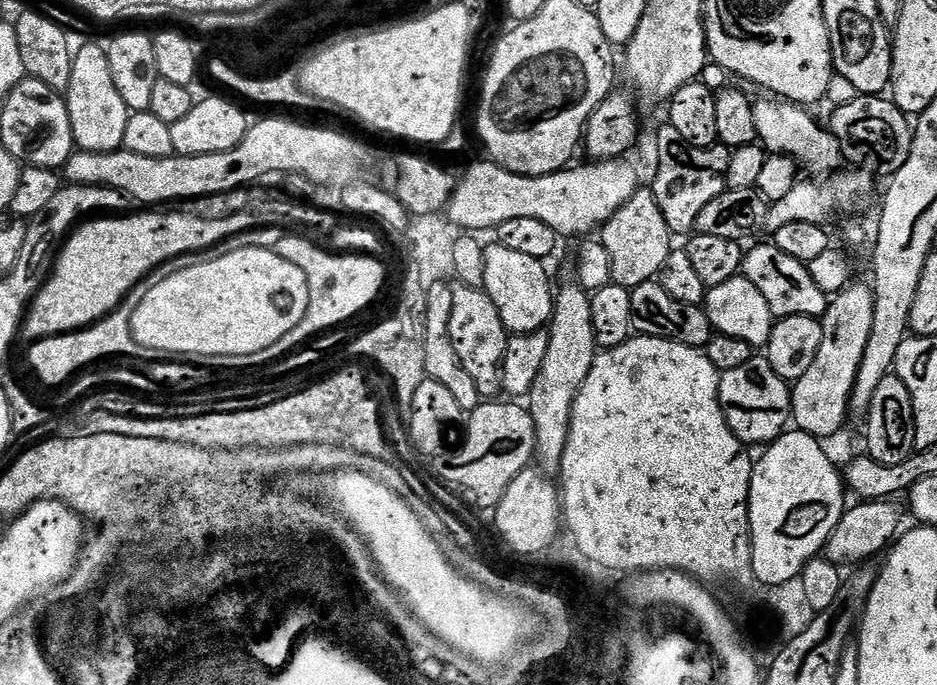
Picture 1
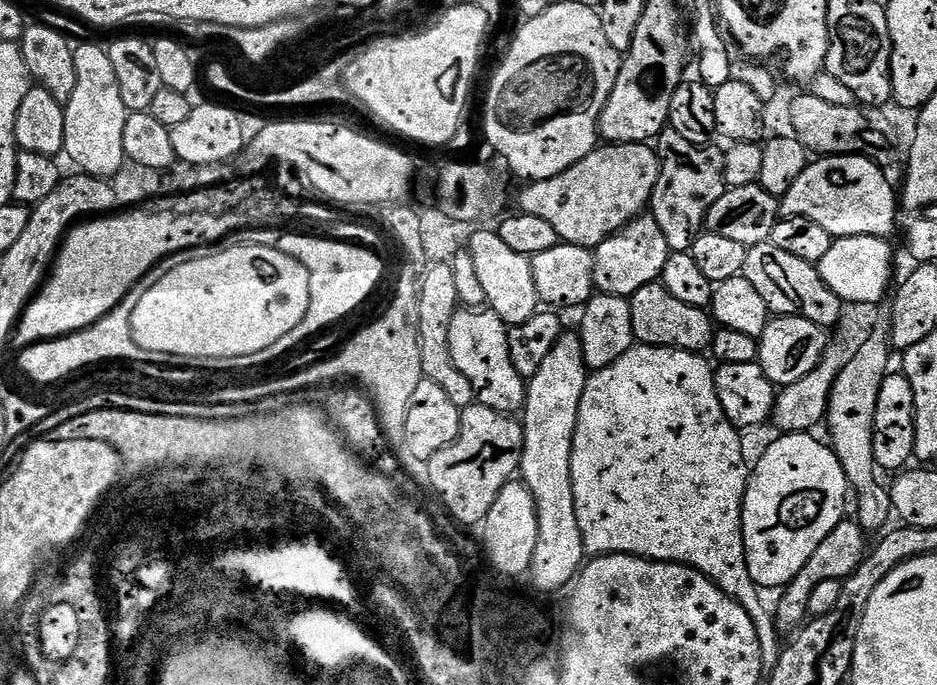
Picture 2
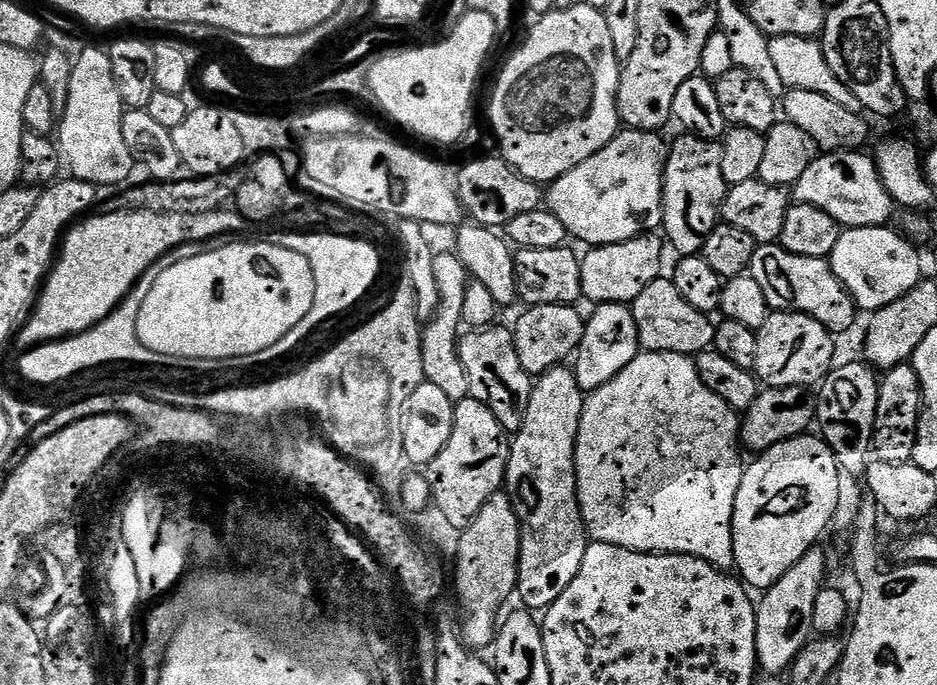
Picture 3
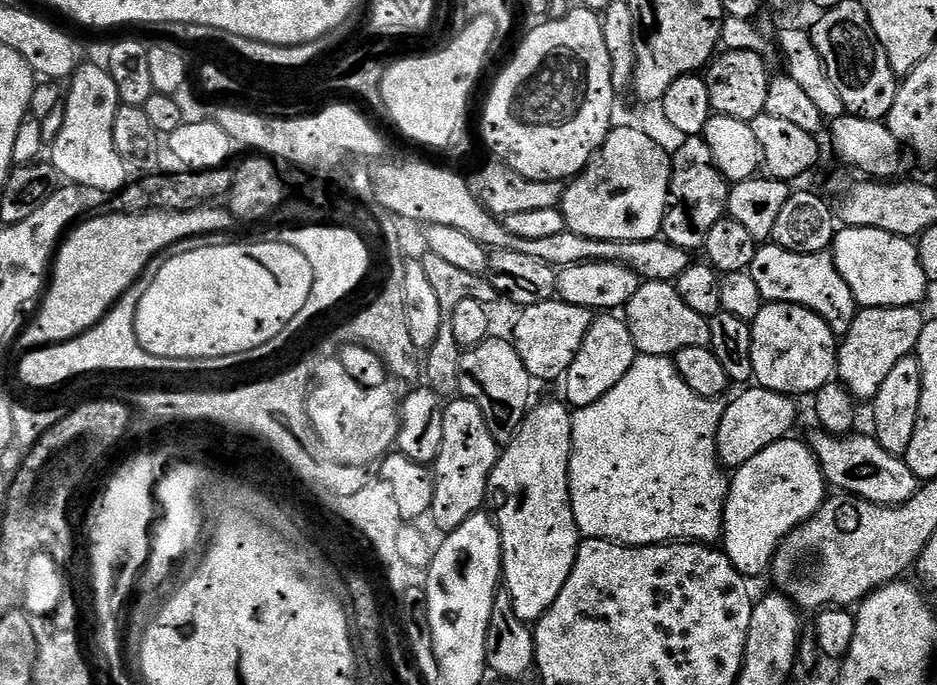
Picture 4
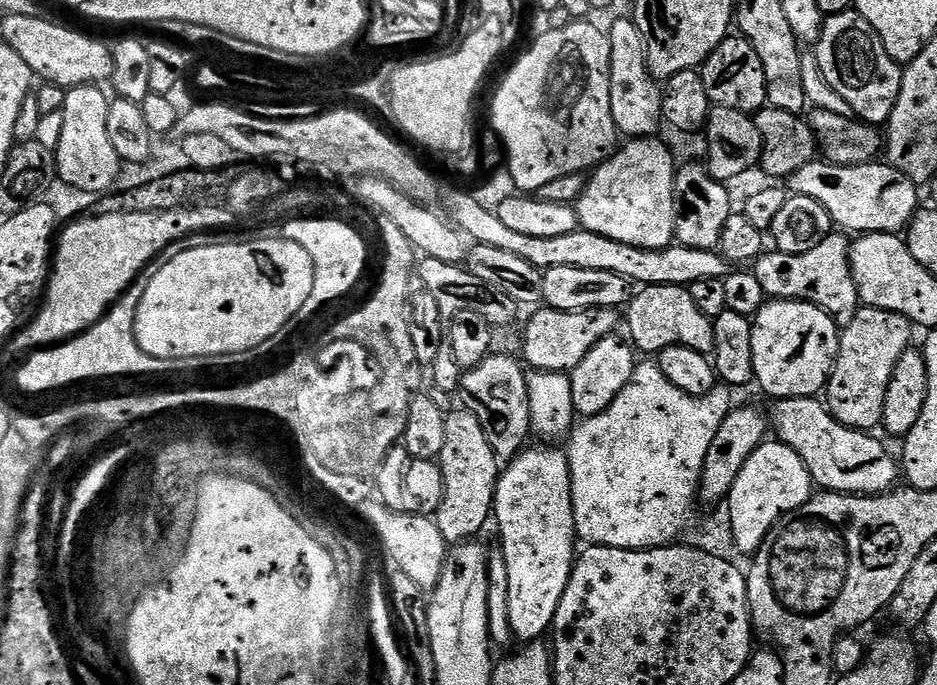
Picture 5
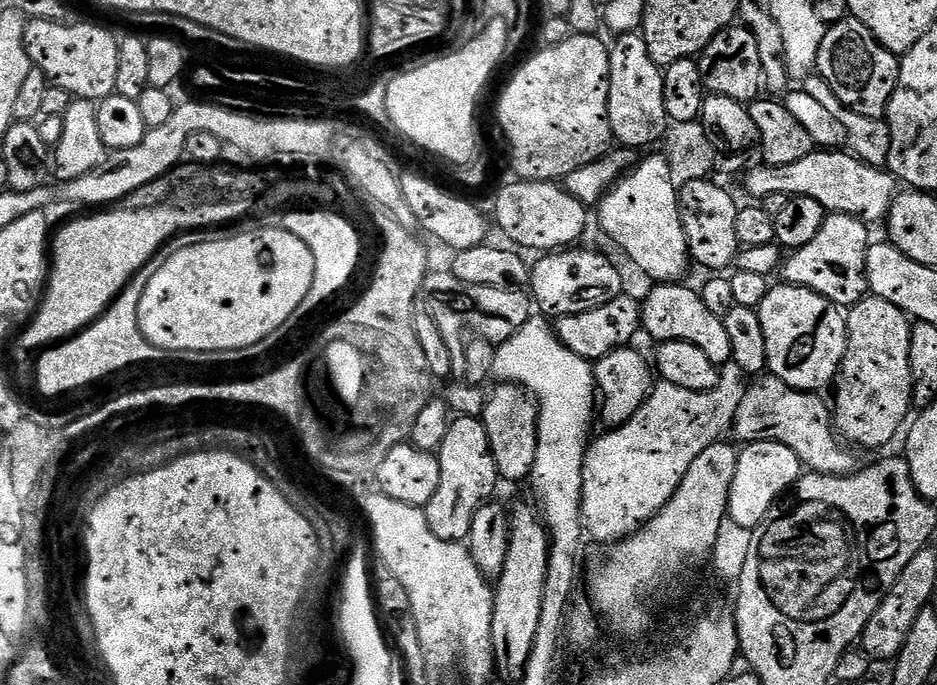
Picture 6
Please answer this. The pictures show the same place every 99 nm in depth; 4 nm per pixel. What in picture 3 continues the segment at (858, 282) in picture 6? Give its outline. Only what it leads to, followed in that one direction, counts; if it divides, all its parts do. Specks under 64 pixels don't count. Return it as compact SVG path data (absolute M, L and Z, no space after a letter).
M779 243L761 244L752 259L750 274L754 282L758 282L762 294L766 294L769 309L801 312L814 318L825 330L833 334L848 332L856 324L856 304L834 274L827 259L802 258L798 254L790 254L780 247Z

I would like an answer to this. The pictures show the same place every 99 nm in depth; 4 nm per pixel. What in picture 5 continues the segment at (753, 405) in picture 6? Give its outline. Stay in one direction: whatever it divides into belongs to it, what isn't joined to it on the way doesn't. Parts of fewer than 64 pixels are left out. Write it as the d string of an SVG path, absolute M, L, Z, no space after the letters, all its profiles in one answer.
M811 396L776 400L773 403L770 424L774 436L776 432L775 439L793 448L803 458L813 481L821 489L861 496L878 496L889 491L898 480L897 457L895 460L884 449L883 442L872 437L875 435L837 422L827 407L818 401L819 399Z

